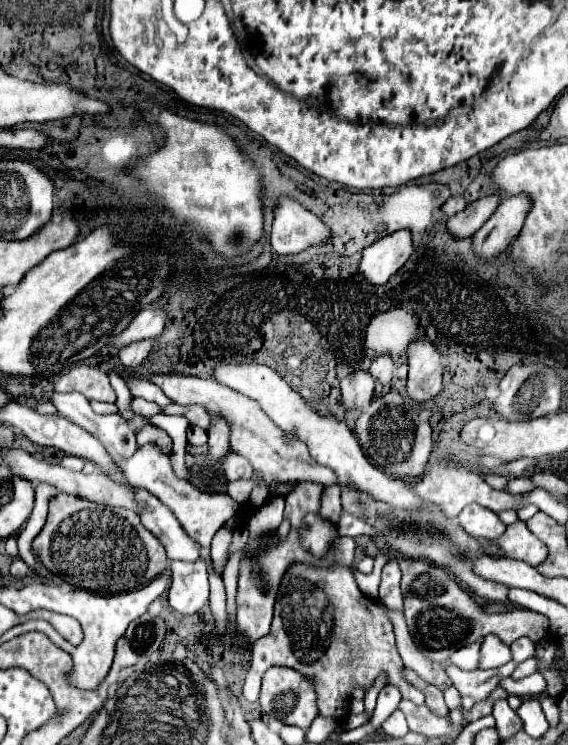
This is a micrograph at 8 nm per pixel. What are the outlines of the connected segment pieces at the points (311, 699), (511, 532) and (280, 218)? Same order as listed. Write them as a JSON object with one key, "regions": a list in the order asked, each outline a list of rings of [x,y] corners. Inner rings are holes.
{"regions":[[[[274,665],[264,673],[262,679],[262,691],[260,691],[260,707],[276,719],[280,719],[286,725],[296,725],[300,729],[308,729],[312,719],[318,715],[318,695],[316,695],[316,687],[314,681],[310,681],[308,675],[290,669],[290,667],[282,667],[282,665]],[[298,687],[300,687],[300,697],[298,697]]],[[[516,521],[506,527],[504,535],[496,539],[500,549],[504,551],[504,557],[520,559],[530,565],[540,565],[546,559],[546,545],[538,541],[526,527],[524,521]]],[[[282,195],[274,207],[272,249],[278,255],[294,255],[310,245],[328,241],[328,227],[306,207],[288,195]]]]}

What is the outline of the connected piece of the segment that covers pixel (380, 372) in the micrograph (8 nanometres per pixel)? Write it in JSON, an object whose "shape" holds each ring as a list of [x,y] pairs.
{"shape":[[[380,355],[372,361],[368,371],[374,375],[374,379],[378,379],[382,385],[386,385],[394,377],[394,361],[390,355]]]}

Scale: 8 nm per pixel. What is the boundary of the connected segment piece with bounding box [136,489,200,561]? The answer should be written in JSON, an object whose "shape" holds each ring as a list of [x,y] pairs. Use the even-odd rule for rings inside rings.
{"shape":[[[136,489],[136,497],[148,507],[142,513],[142,525],[160,539],[160,543],[166,547],[168,559],[196,561],[200,557],[200,545],[186,535],[174,513],[170,513],[170,509],[148,491]]]}

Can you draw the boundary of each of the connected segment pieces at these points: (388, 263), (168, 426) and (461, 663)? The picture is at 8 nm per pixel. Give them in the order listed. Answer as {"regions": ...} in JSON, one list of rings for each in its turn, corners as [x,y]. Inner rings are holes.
{"regions":[[[[408,229],[388,233],[364,249],[358,271],[370,283],[382,285],[408,261],[412,251],[414,243]]],[[[158,413],[154,417],[142,417],[146,421],[150,421],[152,425],[164,429],[172,441],[174,441],[174,449],[172,449],[172,467],[174,467],[174,473],[182,479],[188,479],[190,473],[184,465],[184,453],[186,453],[186,429],[190,425],[190,421],[184,417],[184,415],[164,415],[164,413]]],[[[476,641],[476,643],[472,643],[472,645],[466,645],[466,647],[458,649],[458,651],[450,657],[450,661],[452,661],[456,667],[466,669],[466,671],[476,669],[476,667],[478,667],[478,655],[480,655],[480,643],[482,643],[482,641]]]]}

